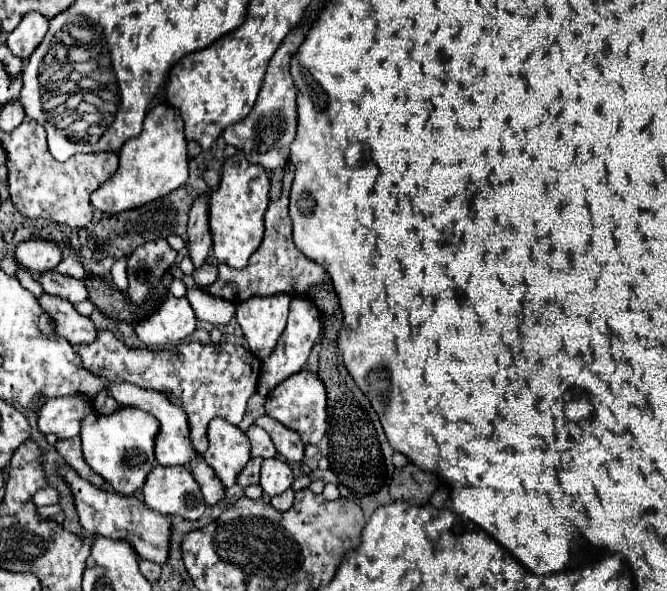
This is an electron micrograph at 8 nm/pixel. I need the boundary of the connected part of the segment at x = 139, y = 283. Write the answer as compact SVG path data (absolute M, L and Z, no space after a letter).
M165 239L147 241L139 245L127 261L129 267L129 289L127 295L135 305L143 305L149 289L161 281L163 273L175 263L177 251L169 247Z

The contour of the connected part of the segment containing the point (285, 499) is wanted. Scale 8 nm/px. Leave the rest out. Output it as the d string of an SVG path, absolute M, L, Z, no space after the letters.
M287 489L285 493L281 493L281 495L273 497L273 499L271 499L271 505L273 505L275 509L287 511L287 509L293 505L293 495L295 495L295 491L293 491L293 489Z

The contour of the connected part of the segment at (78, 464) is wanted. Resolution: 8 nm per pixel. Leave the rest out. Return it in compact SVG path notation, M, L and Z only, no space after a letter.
M73 437L73 439L63 439L63 441L57 441L57 451L59 455L65 459L65 463L75 469L83 479L87 479L89 483L93 483L95 487L103 487L103 479L85 463L83 459L83 453L81 453L81 439L79 437Z

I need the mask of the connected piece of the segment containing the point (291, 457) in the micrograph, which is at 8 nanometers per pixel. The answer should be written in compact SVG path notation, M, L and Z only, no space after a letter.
M267 415L259 417L255 425L259 425L271 435L271 441L277 453L285 457L289 463L299 463L303 459L303 443L301 443L301 437L293 429L287 429L285 425L281 425L279 421L273 421Z

